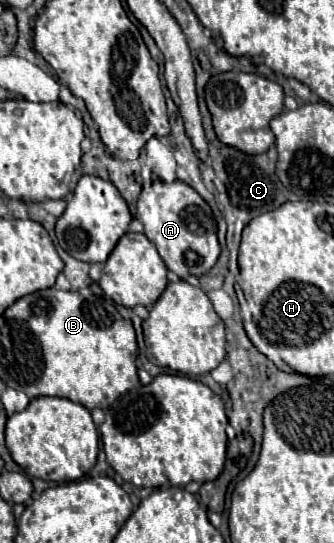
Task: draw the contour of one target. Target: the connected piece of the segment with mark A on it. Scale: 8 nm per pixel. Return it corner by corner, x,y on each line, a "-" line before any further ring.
154,178
142,188
136,206
136,218
144,224
146,238
156,246
168,270
172,270
184,280
188,276
202,276
216,264
220,256
220,244
216,238
212,210
202,200
202,196
186,182
174,180
172,184
166,184

